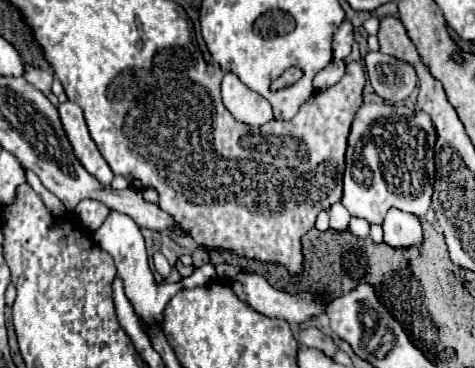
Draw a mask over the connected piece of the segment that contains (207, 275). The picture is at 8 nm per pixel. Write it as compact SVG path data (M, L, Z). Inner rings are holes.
M111 212L109 218L103 222L103 226L95 232L93 240L97 242L99 248L103 248L105 252L109 252L113 256L115 266L117 266L117 276L123 280L125 296L129 298L135 314L143 320L143 324L147 328L161 328L161 324L165 320L165 304L173 298L175 292L179 292L181 288L197 286L197 278L199 278L199 286L218 279L215 266L209 262L197 268L189 278L185 278L181 282L175 282L175 284L159 284L159 282L155 282L153 272L151 272L149 262L147 262L147 250L145 250L143 234L141 234L139 226L135 224L135 220L131 216L125 216L121 212Z

